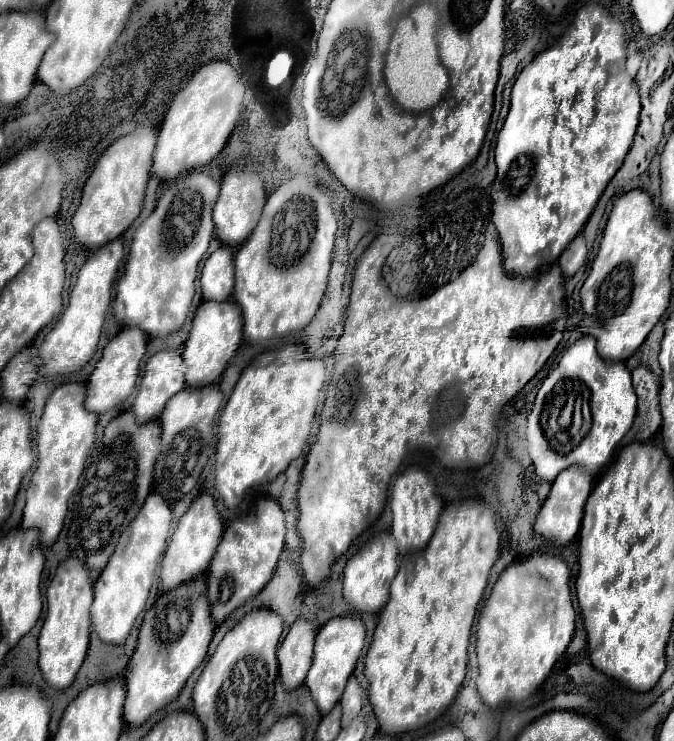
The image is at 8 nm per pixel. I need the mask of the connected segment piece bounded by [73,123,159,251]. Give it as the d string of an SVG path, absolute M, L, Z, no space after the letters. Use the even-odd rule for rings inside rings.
M141 123L131 133L119 137L95 163L93 173L89 175L81 203L73 215L75 239L89 251L107 245L109 241L121 237L127 227L139 217L147 181L151 177L151 159L157 143L159 129L151 123Z

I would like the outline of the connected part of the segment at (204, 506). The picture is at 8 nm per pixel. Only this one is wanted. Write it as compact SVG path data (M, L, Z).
M201 493L189 507L189 511L181 517L171 543L163 555L161 561L161 589L163 591L171 591L179 585L183 585L183 581L191 581L195 577L199 577L201 573L207 571L207 565L211 563L211 557L221 541L223 535L223 521L215 509L215 501L209 493Z

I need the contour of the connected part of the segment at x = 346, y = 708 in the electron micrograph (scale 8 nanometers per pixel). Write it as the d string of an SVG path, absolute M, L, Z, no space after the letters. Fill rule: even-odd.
M351 675L349 681L347 681L347 687L345 687L345 693L341 697L341 707L343 707L343 719L341 719L341 725L349 725L353 717L357 717L361 713L361 707L363 707L363 687L359 685L357 677Z

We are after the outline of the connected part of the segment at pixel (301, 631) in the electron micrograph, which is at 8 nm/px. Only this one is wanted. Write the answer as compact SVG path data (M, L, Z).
M299 617L283 643L277 649L277 659L279 659L279 681L283 683L285 689L295 689L299 687L307 671L311 667L311 657L313 657L313 639L315 639L315 625L307 617Z

